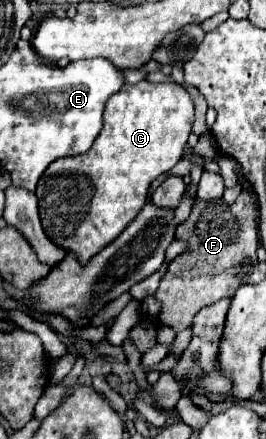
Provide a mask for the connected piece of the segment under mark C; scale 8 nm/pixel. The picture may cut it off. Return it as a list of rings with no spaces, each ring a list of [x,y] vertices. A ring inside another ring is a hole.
[[[139,81],[137,85],[123,85],[123,89],[119,93],[115,93],[115,97],[111,97],[111,101],[107,103],[107,109],[105,109],[105,115],[103,115],[103,131],[99,133],[99,137],[95,139],[95,145],[85,153],[85,155],[79,155],[79,157],[63,157],[59,161],[53,161],[43,177],[39,179],[37,183],[37,199],[39,199],[39,217],[41,217],[41,225],[43,225],[43,231],[45,235],[61,249],[73,253],[81,265],[87,265],[87,261],[97,255],[103,247],[107,247],[111,241],[115,241],[119,237],[119,233],[139,215],[139,211],[143,209],[145,201],[147,201],[147,193],[149,193],[149,187],[151,183],[161,175],[161,173],[167,173],[177,161],[181,161],[183,157],[183,151],[185,151],[185,145],[187,145],[187,139],[189,139],[189,133],[191,133],[191,125],[193,125],[193,101],[189,97],[189,93],[177,85],[177,83],[149,83],[149,81]]]

